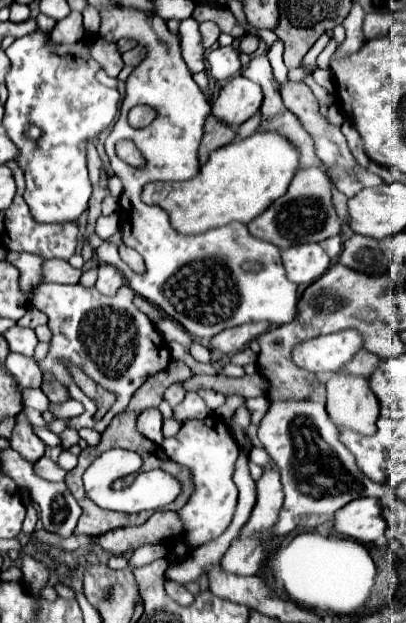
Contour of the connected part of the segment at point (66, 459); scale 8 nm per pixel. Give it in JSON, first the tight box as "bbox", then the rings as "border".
{"bbox":[57,447,77,471],"border":[[[65,447],[63,453],[61,453],[61,457],[57,459],[57,463],[59,463],[59,467],[71,471],[71,469],[77,465],[77,455],[73,455],[73,453],[69,451],[69,447]]]}

